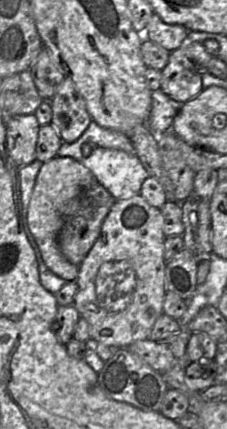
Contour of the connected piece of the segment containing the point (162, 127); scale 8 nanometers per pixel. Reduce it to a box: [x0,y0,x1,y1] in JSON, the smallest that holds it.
[146,88,182,136]

